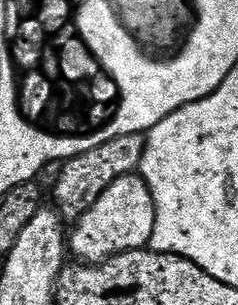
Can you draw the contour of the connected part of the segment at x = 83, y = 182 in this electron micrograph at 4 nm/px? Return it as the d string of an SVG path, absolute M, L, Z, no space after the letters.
M135 132L134 134L122 134L118 138L110 138L110 142L67 161L61 167L64 169L61 170L60 177L56 180L54 204L60 215L68 222L79 220L86 210L90 210L90 206L94 206L94 202L98 202L100 195L113 182L123 176L131 176L139 169L145 150L145 133Z

